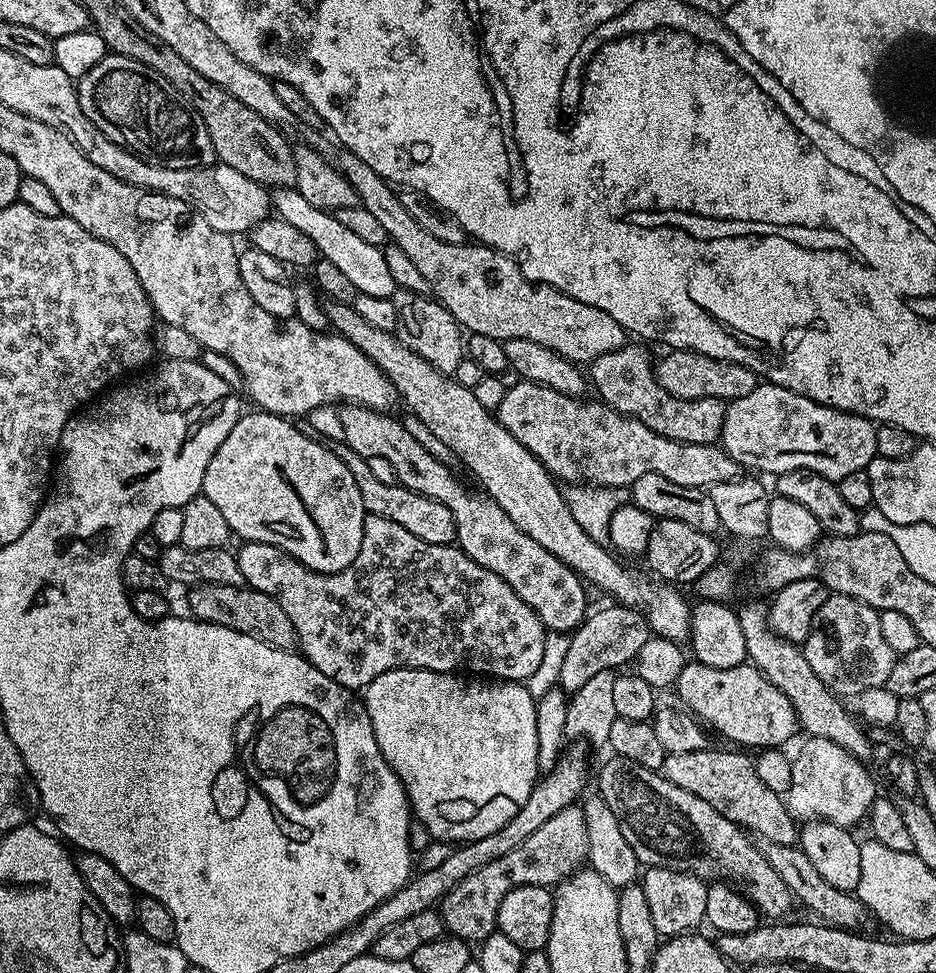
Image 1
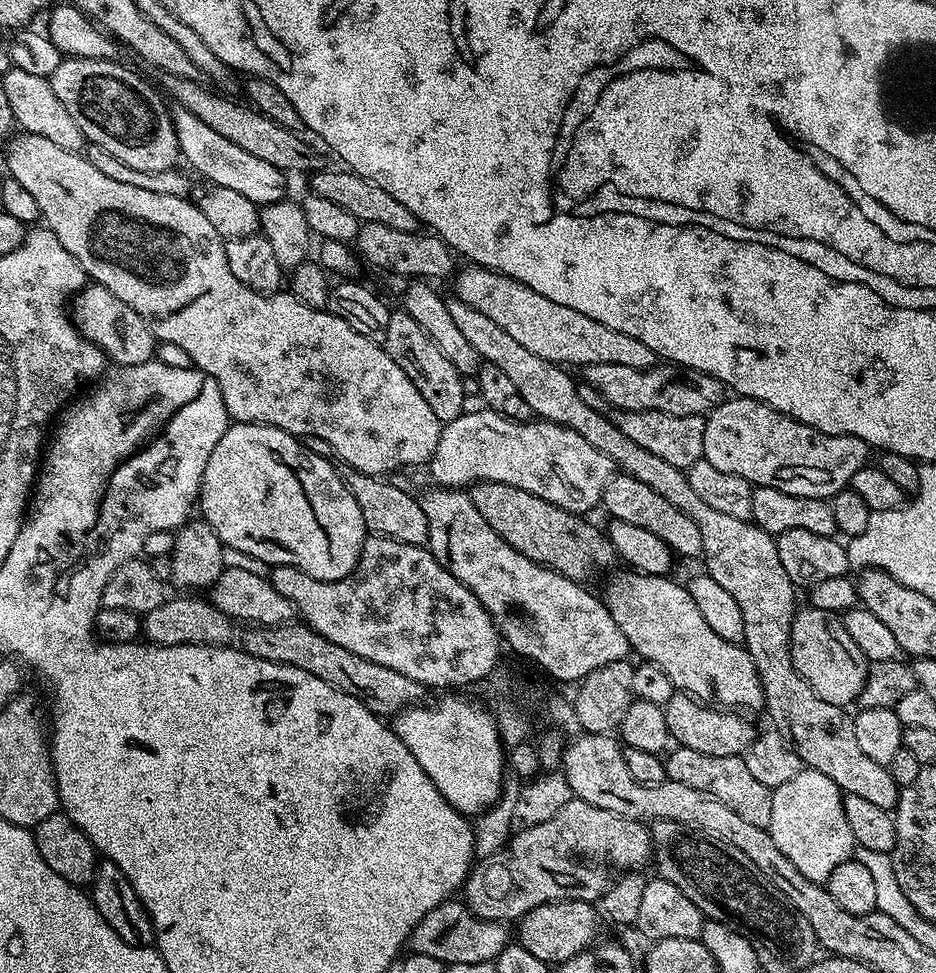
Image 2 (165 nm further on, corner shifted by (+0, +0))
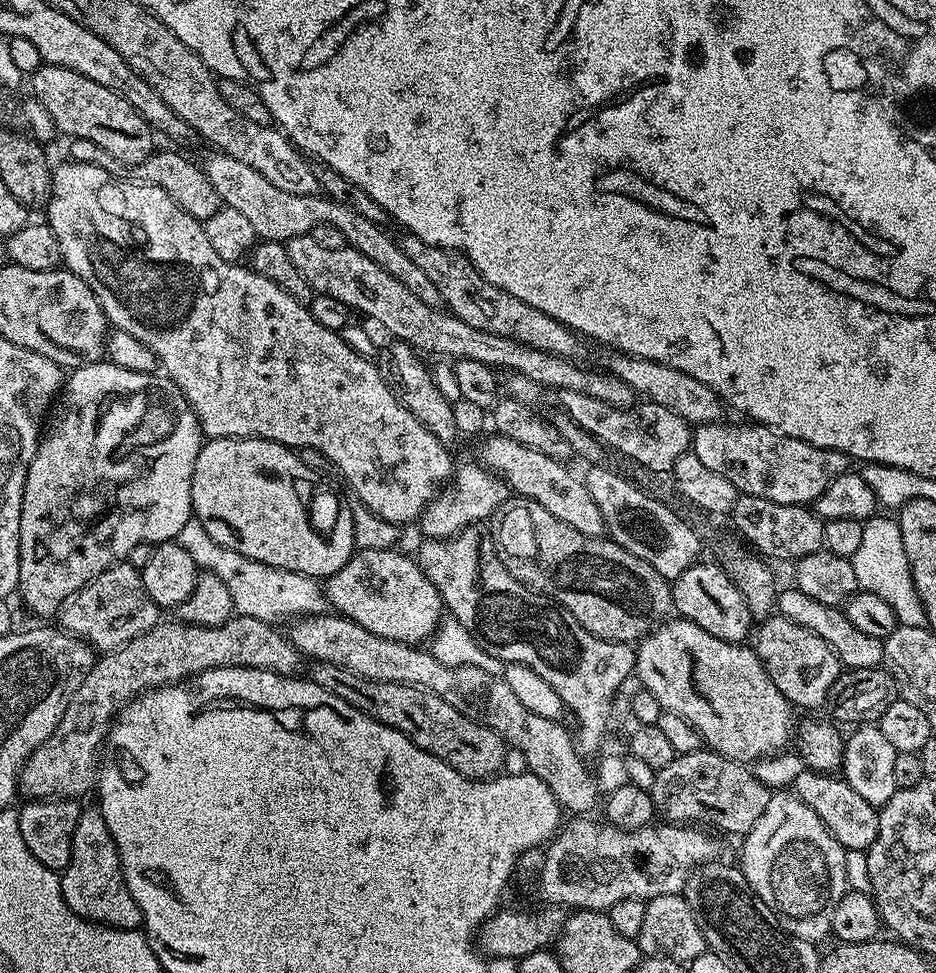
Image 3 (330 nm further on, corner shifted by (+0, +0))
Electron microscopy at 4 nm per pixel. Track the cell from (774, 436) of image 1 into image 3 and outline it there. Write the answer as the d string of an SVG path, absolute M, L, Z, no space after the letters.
M743 422L744 424L701 424L692 433L692 446L690 451L698 454L698 459L730 482L734 482L737 493L754 498L766 498L770 502L782 502L783 504L811 505L834 482L834 478L849 471L850 460L842 452L826 450L814 446L810 442L802 442L798 438L782 436L765 424L755 422Z

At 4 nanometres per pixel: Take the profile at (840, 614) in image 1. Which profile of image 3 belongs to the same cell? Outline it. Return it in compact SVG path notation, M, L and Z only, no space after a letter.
M779 614L761 619L754 632L754 640L755 636L756 657L762 662L766 674L770 674L770 682L774 682L778 690L782 690L789 704L797 709L823 709L828 703L830 686L834 686L842 671L840 659L836 657L832 647L818 638L814 630L798 626L798 622L790 622L790 618Z

